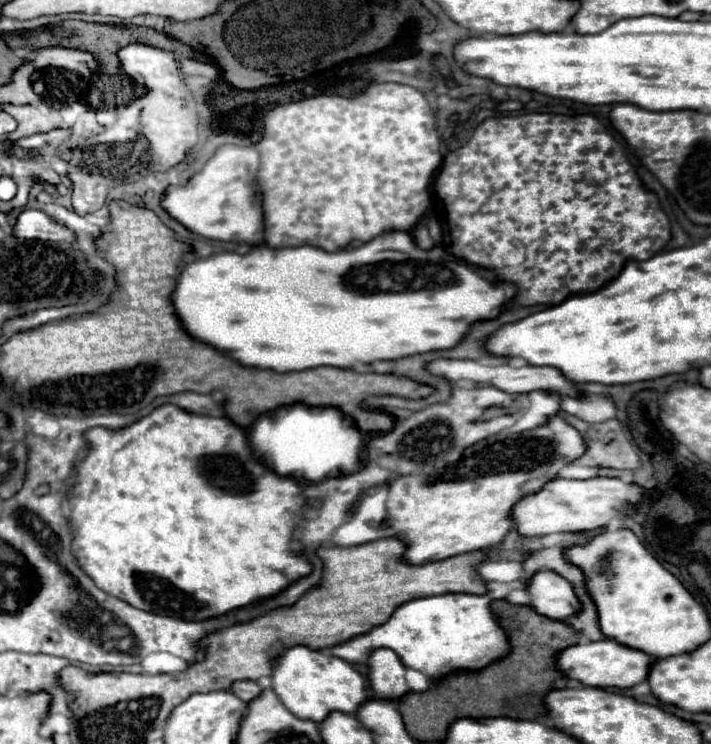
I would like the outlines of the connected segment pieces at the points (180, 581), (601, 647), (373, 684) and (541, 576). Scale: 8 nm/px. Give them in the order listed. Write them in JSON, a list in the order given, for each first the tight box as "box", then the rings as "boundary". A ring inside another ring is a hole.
[{"box":[68,404,312,620],"boundary":[[[162,404],[154,408],[148,416],[124,428],[118,430],[102,426],[90,428],[84,432],[84,440],[88,442],[88,454],[74,468],[76,472],[76,482],[72,482],[74,494],[68,498],[72,508],[70,522],[76,528],[72,534],[72,556],[76,556],[76,564],[80,564],[80,570],[88,574],[100,590],[146,612],[184,620],[206,620],[212,616],[226,614],[234,608],[246,606],[250,602],[256,602],[260,598],[274,596],[276,592],[284,590],[290,582],[294,582],[300,576],[306,576],[312,570],[312,566],[306,562],[304,556],[294,554],[290,550],[292,534],[304,512],[304,496],[300,494],[300,484],[292,478],[282,478],[276,472],[262,466],[250,452],[244,432],[238,426],[234,426],[228,418],[196,416],[192,412],[184,412],[174,404]]]},{"box":[556,640,652,688],"boundary":[[[614,640],[574,644],[572,648],[564,648],[564,652],[556,656],[556,668],[560,668],[564,676],[574,678],[584,686],[596,686],[596,688],[610,688],[610,686],[630,688],[634,684],[640,684],[648,676],[648,664],[652,664],[650,656],[644,656],[644,652],[636,652]]]},{"box":[368,648,410,698],"boundary":[[[376,648],[368,656],[368,684],[380,698],[400,698],[410,688],[404,680],[406,666],[400,662],[394,650]]]},{"box":[526,570,580,620],"boundary":[[[550,570],[536,572],[526,584],[526,594],[528,606],[546,618],[560,620],[576,614],[576,610],[580,608],[570,582]]]}]

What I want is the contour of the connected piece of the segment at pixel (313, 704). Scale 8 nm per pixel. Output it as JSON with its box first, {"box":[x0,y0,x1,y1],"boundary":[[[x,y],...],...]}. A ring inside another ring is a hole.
{"box":[272,646,366,722],"boundary":[[[306,646],[286,648],[284,654],[272,660],[272,690],[282,704],[302,720],[322,722],[330,712],[340,710],[354,714],[356,708],[366,700],[366,680],[354,670],[352,664],[336,656],[326,656],[320,650]]]}

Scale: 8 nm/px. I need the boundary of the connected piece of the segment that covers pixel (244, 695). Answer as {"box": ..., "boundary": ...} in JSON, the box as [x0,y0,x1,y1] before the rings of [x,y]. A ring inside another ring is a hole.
{"box":[230,680,262,702],"boundary":[[[238,680],[238,682],[234,682],[232,688],[230,688],[230,692],[236,694],[236,696],[238,696],[240,700],[244,700],[244,702],[256,698],[256,696],[260,694],[260,690],[262,690],[260,684],[258,684],[258,682],[252,682],[252,680]]]}

